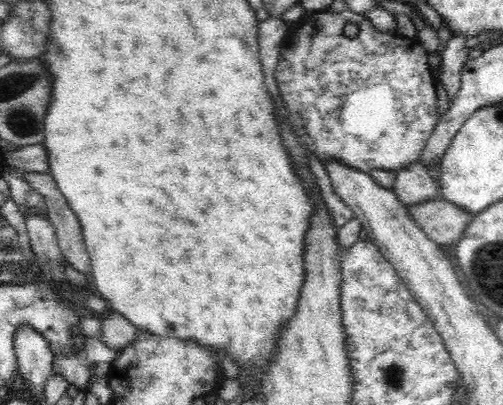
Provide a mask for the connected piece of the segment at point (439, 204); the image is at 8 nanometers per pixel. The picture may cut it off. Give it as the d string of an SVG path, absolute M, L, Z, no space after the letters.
M443 198L411 205L408 207L408 211L412 220L417 223L417 226L427 235L427 238L437 244L457 243L464 235L467 225L476 217L476 215L465 212L462 208Z

